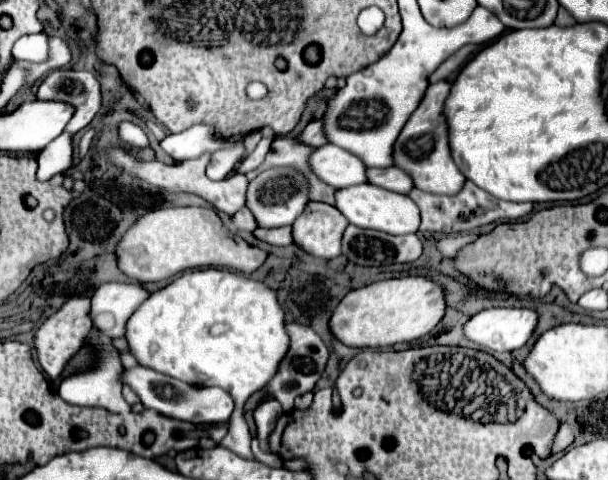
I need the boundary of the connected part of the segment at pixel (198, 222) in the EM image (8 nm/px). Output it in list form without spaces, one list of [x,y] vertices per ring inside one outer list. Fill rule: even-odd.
[[[169,207],[139,217],[119,241],[117,259],[119,269],[127,277],[149,283],[169,279],[195,267],[225,267],[249,275],[265,263],[267,251],[249,245],[239,235],[233,235],[211,207]]]

